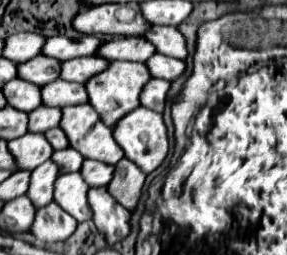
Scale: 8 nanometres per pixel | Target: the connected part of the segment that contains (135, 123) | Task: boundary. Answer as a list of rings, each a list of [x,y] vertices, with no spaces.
[[[143,106],[125,114],[113,128],[113,138],[125,152],[125,158],[135,162],[145,174],[153,172],[169,150],[163,116]]]

